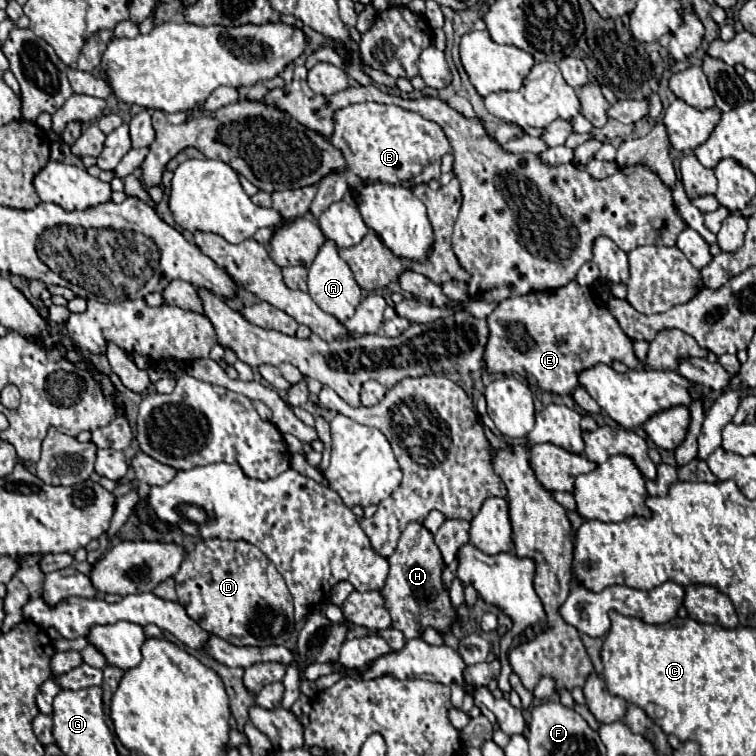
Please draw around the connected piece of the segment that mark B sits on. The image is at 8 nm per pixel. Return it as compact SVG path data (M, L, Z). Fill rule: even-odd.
M347 105L333 113L333 123L335 131L329 139L331 145L343 153L349 171L363 181L399 185L405 179L417 177L425 165L439 161L445 153L451 151L451 145L439 125L397 105Z

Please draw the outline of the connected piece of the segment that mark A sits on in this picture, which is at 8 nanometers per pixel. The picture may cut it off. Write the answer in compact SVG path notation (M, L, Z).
M325 241L325 245L319 249L315 261L309 267L309 295L325 313L337 317L339 321L347 321L349 317L353 317L355 307L361 303L361 289L349 265L339 257L337 245L333 241Z

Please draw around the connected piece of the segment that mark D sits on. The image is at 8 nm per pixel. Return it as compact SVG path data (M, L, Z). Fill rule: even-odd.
M199 541L175 573L179 603L205 631L233 645L287 645L293 631L293 597L273 561L247 541Z

